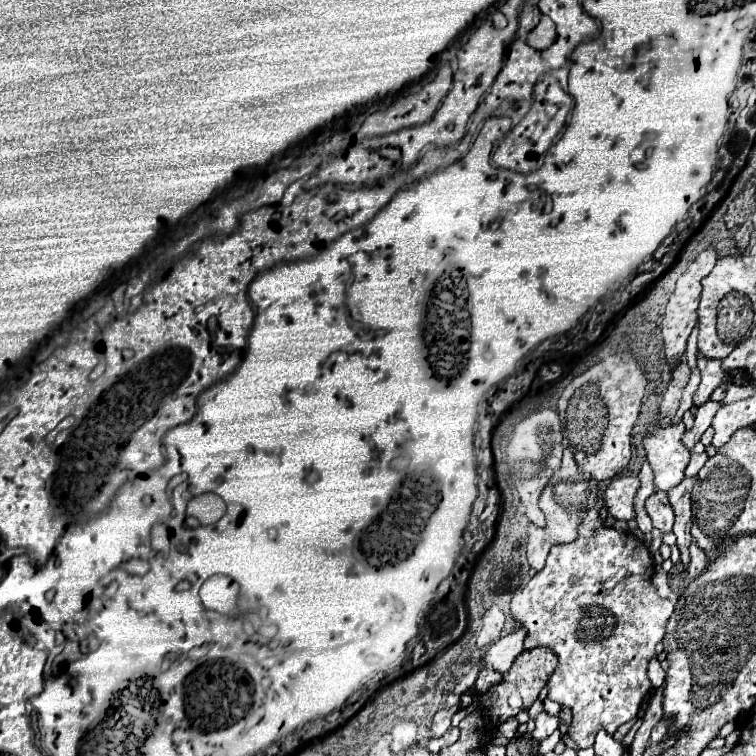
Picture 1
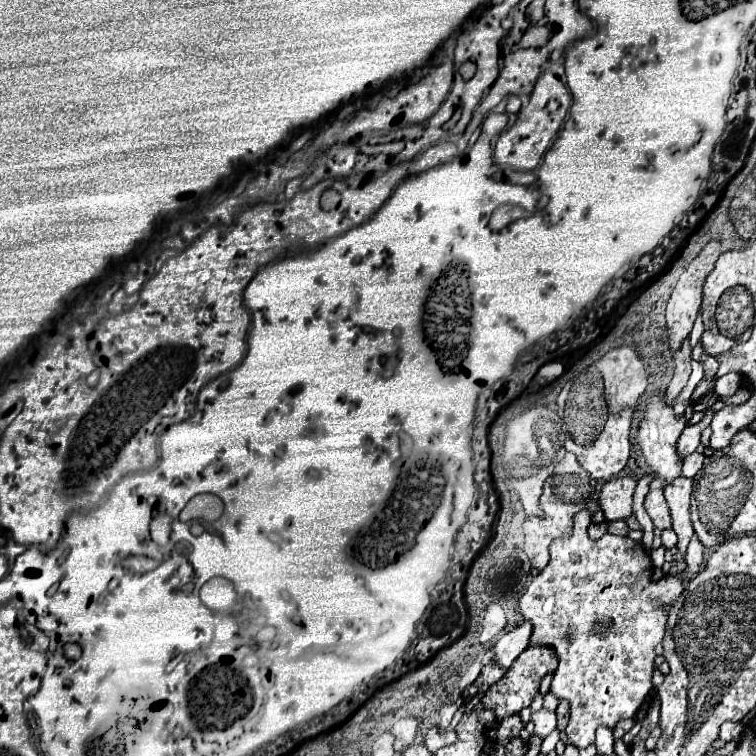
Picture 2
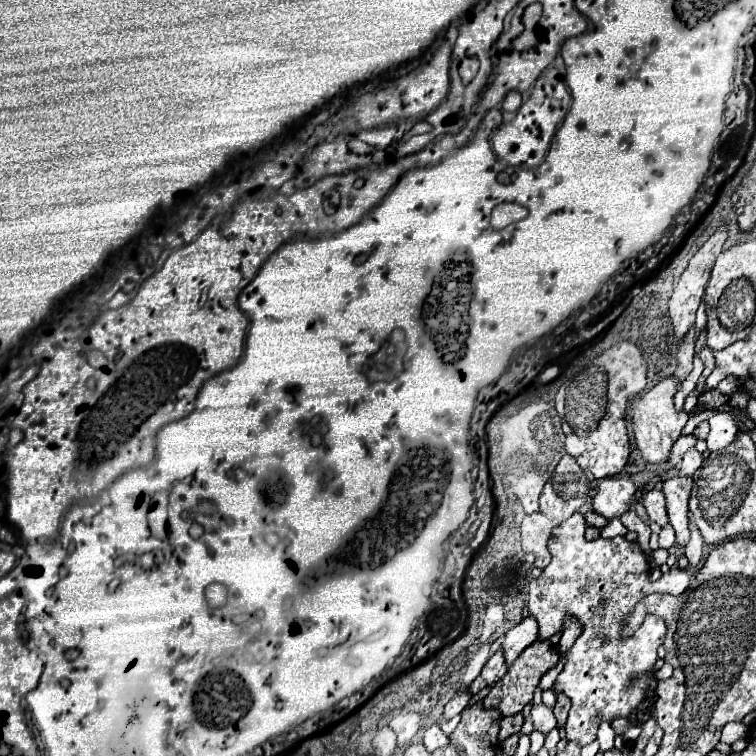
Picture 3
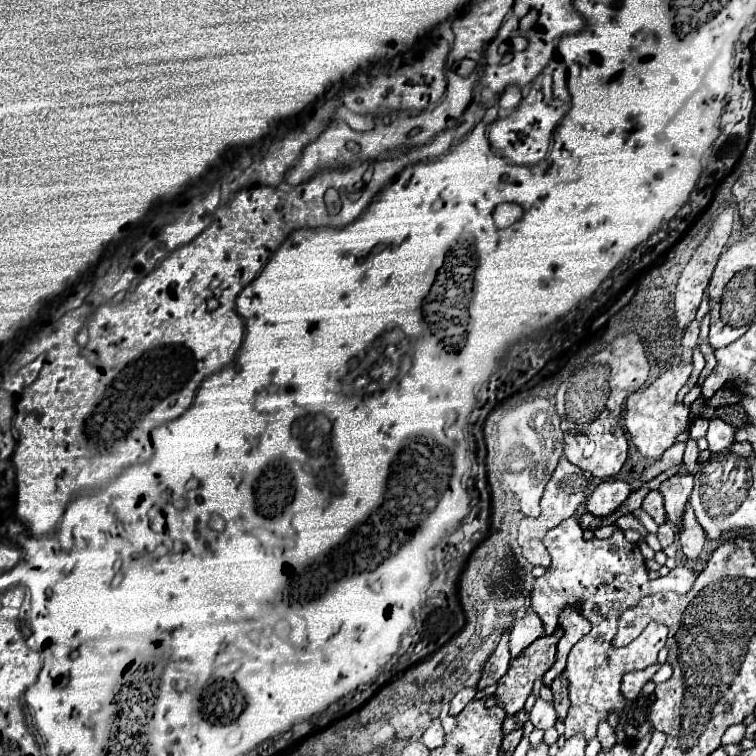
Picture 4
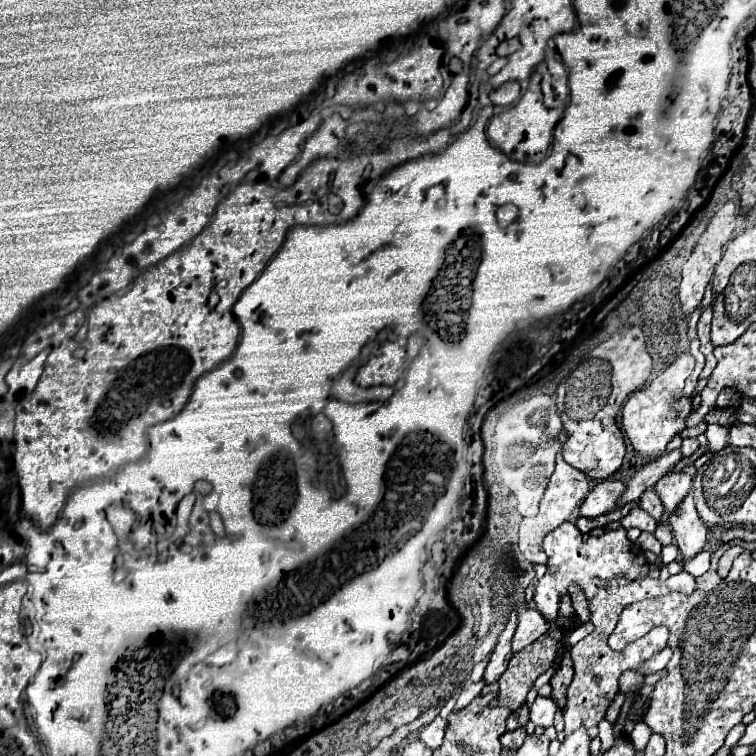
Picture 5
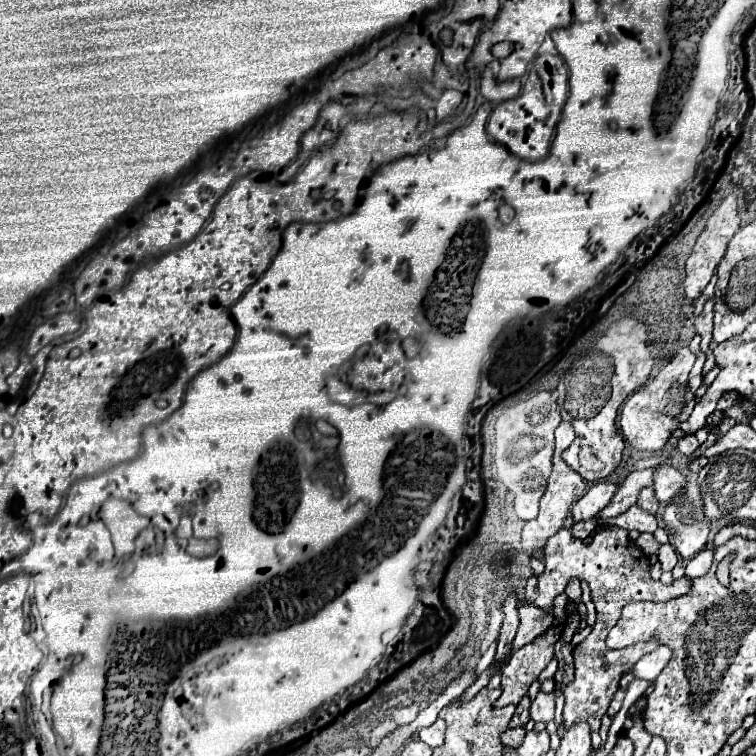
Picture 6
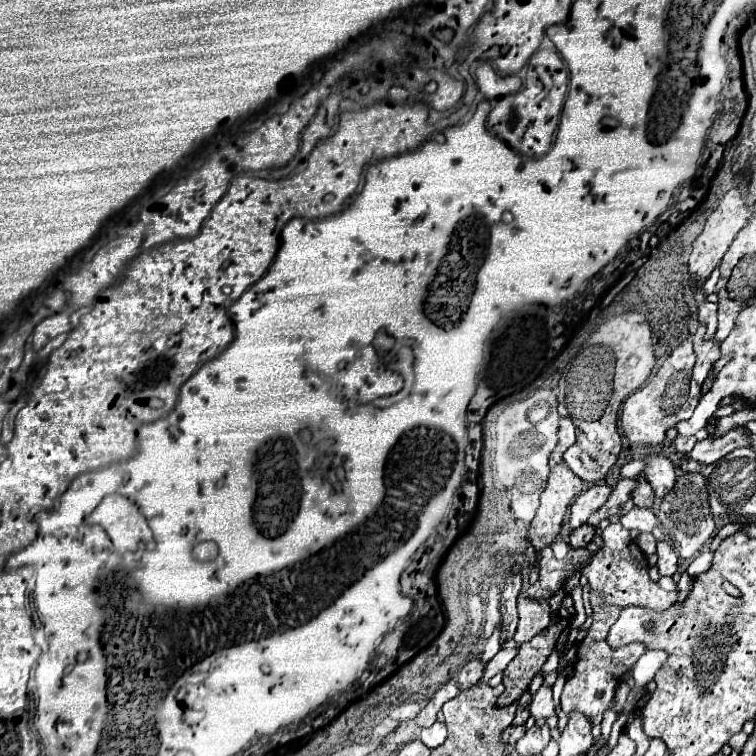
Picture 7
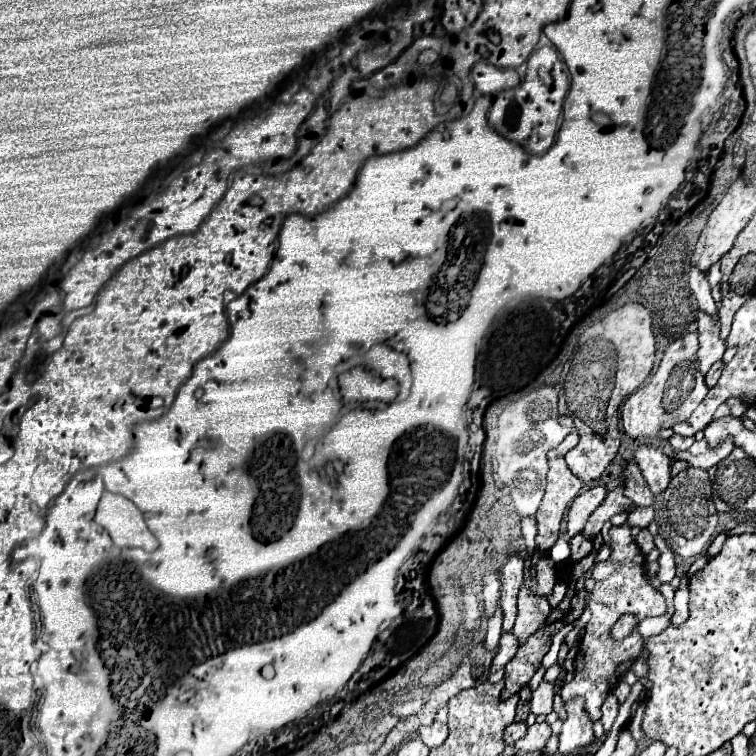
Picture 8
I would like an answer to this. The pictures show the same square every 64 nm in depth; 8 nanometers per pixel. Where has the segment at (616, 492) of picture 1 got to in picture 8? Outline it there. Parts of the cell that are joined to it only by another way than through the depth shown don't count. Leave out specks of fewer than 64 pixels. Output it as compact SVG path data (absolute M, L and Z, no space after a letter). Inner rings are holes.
M604 486L590 488L590 490L582 492L580 496L576 496L576 500L572 502L572 506L568 510L568 536L570 538L576 536L578 532L582 532L586 520L602 504L604 498L606 498L606 488Z

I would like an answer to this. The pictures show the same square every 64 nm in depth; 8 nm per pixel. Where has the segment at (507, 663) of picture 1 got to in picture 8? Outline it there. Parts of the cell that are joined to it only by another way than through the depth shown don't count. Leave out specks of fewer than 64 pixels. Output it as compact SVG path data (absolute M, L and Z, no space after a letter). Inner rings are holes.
M524 584L518 592L518 616L512 628L512 634L524 642L528 636L532 636L540 626L544 626L546 616L550 614L550 604L544 596L536 596L530 592Z

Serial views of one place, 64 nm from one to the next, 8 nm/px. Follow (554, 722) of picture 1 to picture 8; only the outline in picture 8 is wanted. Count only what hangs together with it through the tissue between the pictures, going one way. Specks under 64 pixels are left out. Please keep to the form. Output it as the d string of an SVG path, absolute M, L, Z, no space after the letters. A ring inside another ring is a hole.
M542 680L540 686L532 692L530 700L530 710L538 714L550 714L552 712L552 698L554 698L554 684Z

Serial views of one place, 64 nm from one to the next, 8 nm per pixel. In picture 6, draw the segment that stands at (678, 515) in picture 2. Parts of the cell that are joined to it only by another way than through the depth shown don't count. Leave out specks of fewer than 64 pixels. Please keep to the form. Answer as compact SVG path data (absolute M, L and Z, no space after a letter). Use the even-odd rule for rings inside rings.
M662 462L654 470L654 490L656 490L656 498L660 500L660 504L672 502L674 494L680 492L682 486L684 486L684 476L672 464Z

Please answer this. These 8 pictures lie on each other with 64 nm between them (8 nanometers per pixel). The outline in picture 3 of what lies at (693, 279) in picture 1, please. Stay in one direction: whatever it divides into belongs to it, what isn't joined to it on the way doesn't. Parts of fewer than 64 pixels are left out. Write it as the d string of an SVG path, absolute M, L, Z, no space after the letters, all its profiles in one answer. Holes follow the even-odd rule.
M724 220L716 232L708 238L708 242L692 256L688 268L682 272L676 288L674 288L674 294L670 298L670 318L672 318L672 324L674 324L674 332L676 332L676 338L684 338L684 334L688 332L688 328L694 324L694 316L696 316L696 310L702 302L702 296L704 296L704 288L710 280L710 272L714 268L714 262L718 258L718 254L722 252L722 244L726 242L726 236L728 236L728 220Z

